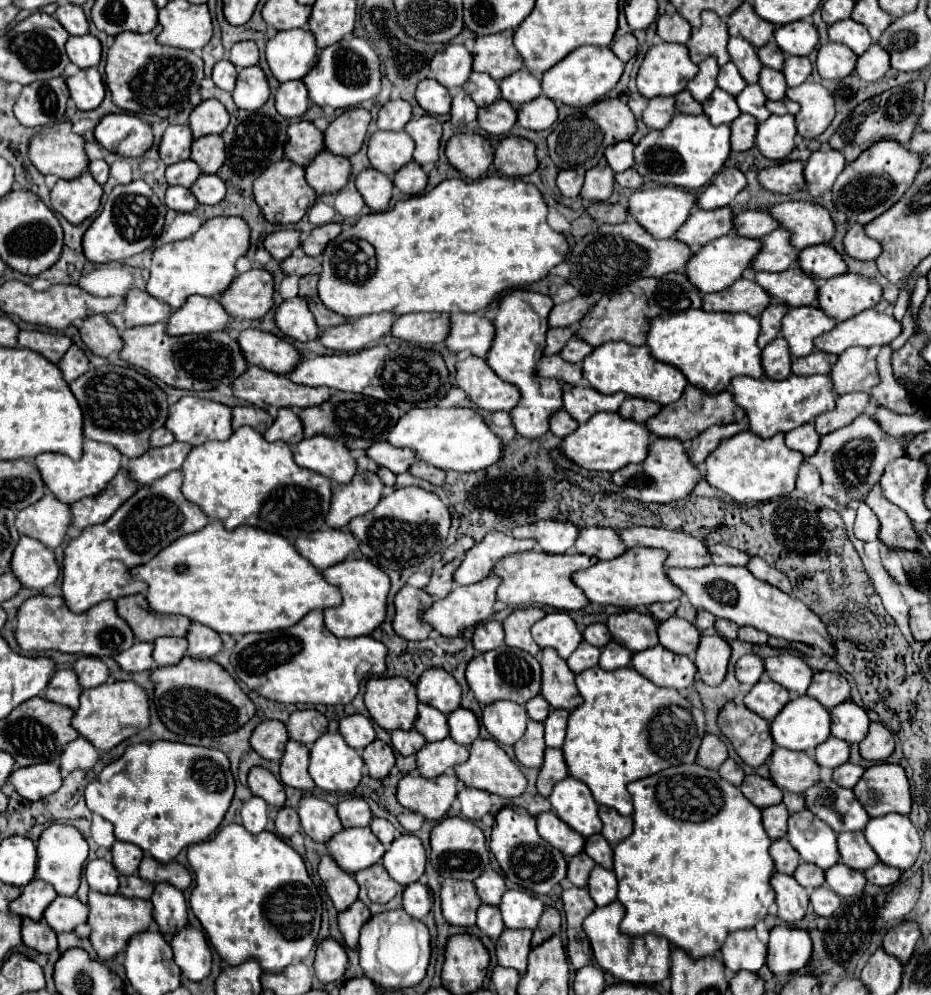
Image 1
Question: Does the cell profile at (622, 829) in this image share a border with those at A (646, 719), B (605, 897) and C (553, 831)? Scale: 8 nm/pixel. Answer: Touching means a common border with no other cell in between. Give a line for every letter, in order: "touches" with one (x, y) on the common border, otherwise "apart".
A: touches (615, 809)
B: apart
C: apart

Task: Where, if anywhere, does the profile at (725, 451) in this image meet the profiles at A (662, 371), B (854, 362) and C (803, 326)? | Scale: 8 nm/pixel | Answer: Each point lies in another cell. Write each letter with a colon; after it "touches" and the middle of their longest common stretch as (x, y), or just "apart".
A: apart
B: apart
C: apart

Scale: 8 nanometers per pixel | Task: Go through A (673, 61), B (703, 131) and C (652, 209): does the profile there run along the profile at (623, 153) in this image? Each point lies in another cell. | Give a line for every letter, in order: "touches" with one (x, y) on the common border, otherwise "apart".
A: apart
B: touches (633, 156)
C: apart

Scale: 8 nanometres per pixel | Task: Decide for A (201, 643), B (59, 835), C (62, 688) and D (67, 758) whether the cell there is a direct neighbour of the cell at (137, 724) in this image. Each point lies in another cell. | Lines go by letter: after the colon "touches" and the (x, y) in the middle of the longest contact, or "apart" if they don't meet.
A: apart
B: apart
C: touches (78, 699)
D: touches (90, 743)

